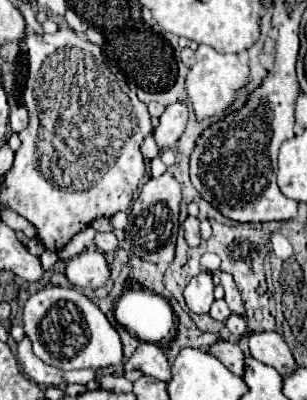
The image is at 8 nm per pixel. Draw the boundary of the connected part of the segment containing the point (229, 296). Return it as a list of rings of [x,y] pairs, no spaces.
[[[223,272],[223,274],[221,274],[221,284],[223,284],[223,288],[225,288],[225,302],[227,302],[227,306],[231,308],[231,312],[233,312],[233,314],[239,314],[239,316],[245,316],[245,304],[243,304],[243,300],[241,300],[241,294],[239,294],[233,278]]]

